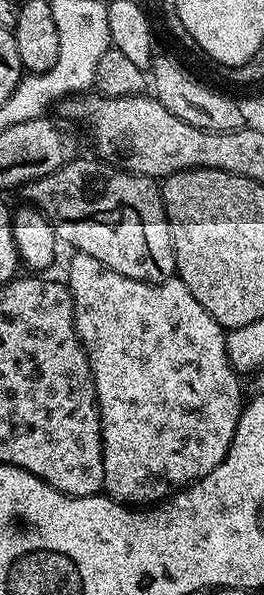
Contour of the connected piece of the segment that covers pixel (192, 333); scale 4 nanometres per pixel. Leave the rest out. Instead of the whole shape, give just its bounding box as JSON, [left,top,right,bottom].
[67,252,243,507]

